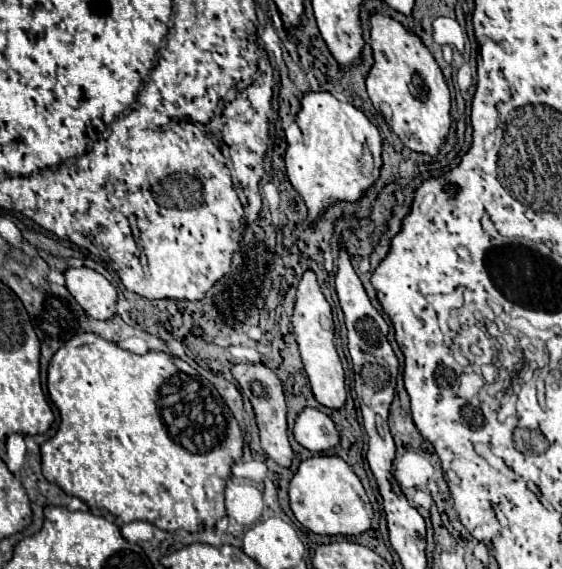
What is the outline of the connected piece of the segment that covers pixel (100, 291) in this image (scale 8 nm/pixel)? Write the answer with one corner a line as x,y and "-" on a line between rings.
69,268
65,272
67,290
79,302
79,306
97,320
109,320
115,316
117,290
111,282
91,268

